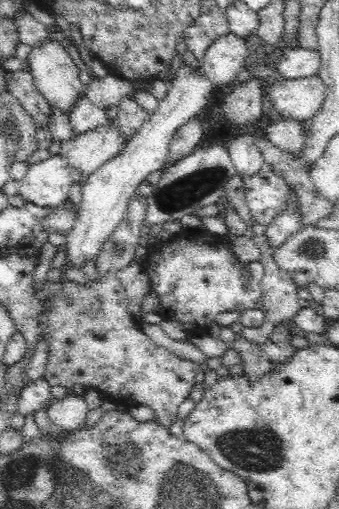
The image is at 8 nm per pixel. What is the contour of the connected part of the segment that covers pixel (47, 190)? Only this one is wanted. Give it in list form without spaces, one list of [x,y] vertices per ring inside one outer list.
[[[51,155],[46,160],[29,166],[26,175],[18,182],[18,194],[24,198],[26,203],[42,207],[42,209],[58,207],[69,200],[70,187],[73,185],[70,173],[70,166],[64,158],[59,155]]]

